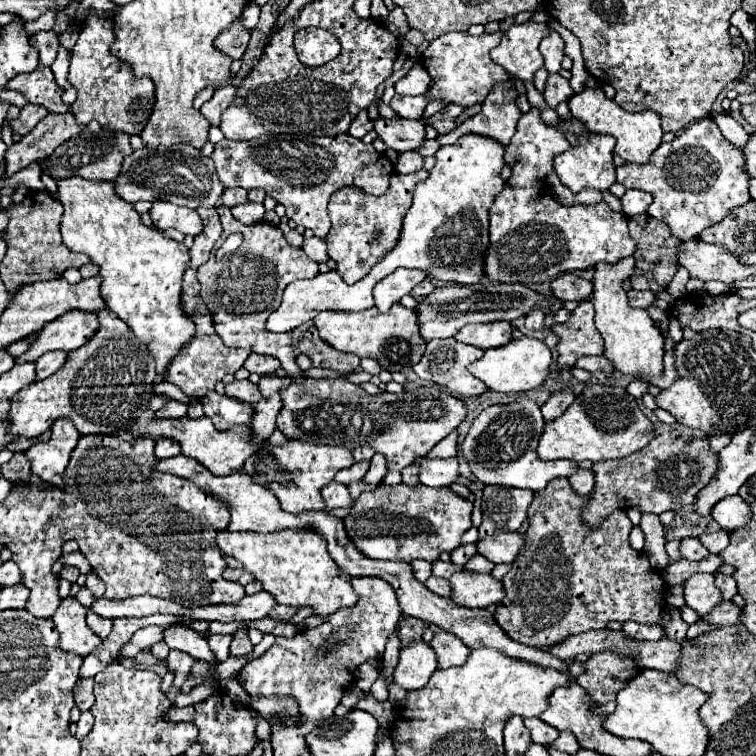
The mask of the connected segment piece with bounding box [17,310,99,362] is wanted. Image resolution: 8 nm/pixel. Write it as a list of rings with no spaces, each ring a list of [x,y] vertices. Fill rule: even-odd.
[[[71,310],[65,312],[61,318],[45,324],[39,338],[33,342],[33,348],[25,352],[25,356],[17,358],[17,362],[35,362],[39,356],[51,350],[77,350],[87,340],[95,336],[99,330],[99,318],[93,312],[85,310]]]

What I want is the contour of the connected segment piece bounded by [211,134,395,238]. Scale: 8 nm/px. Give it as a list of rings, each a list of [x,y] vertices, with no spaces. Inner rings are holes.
[[[273,134],[259,136],[247,142],[223,140],[215,144],[213,162],[219,180],[225,186],[241,186],[247,190],[261,188],[271,198],[287,208],[287,218],[305,228],[311,228],[317,238],[329,234],[331,222],[327,216],[329,196],[343,186],[359,186],[369,194],[385,194],[393,164],[385,154],[377,154],[371,144],[341,134],[341,136],[309,136],[309,134]]]

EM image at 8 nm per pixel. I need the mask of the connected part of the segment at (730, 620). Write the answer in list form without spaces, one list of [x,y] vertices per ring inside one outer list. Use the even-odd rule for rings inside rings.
[[[723,602],[717,604],[709,614],[705,614],[701,620],[707,622],[713,628],[725,628],[727,624],[735,624],[739,622],[739,608],[733,602]]]

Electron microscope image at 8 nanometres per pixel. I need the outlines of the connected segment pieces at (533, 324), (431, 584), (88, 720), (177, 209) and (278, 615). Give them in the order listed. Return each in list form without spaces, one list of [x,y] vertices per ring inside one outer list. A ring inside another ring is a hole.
[[[533,310],[525,318],[525,328],[527,330],[543,330],[545,328],[545,312],[543,310]]]
[[[431,576],[431,578],[425,582],[425,586],[427,586],[431,592],[439,594],[439,596],[451,596],[451,584],[449,584],[449,580],[445,580],[445,578],[435,578],[435,576]]]
[[[83,712],[81,718],[79,718],[79,722],[77,722],[77,734],[75,736],[79,740],[83,740],[91,732],[91,728],[93,728],[93,716],[89,712]]]
[[[157,200],[153,204],[153,208],[149,210],[149,216],[157,230],[175,228],[189,236],[197,236],[203,230],[203,220],[199,218],[199,214],[195,210],[183,208],[183,206],[165,202],[165,200]]]
[[[279,604],[277,608],[273,608],[273,612],[269,612],[269,618],[289,622],[295,614],[297,614],[297,608],[295,608],[295,606],[281,606],[281,604]]]

